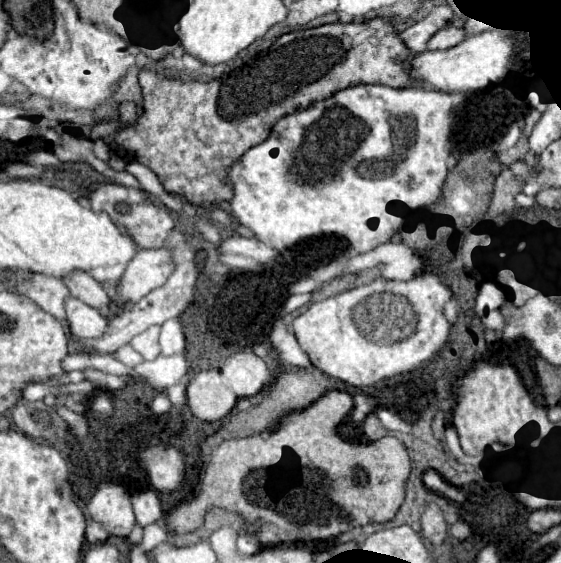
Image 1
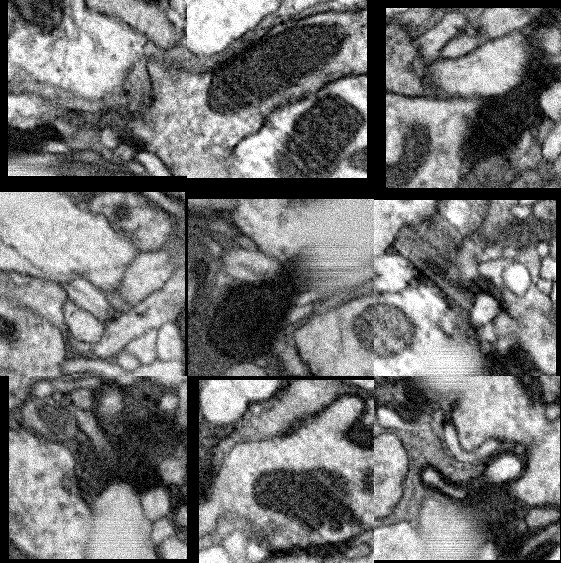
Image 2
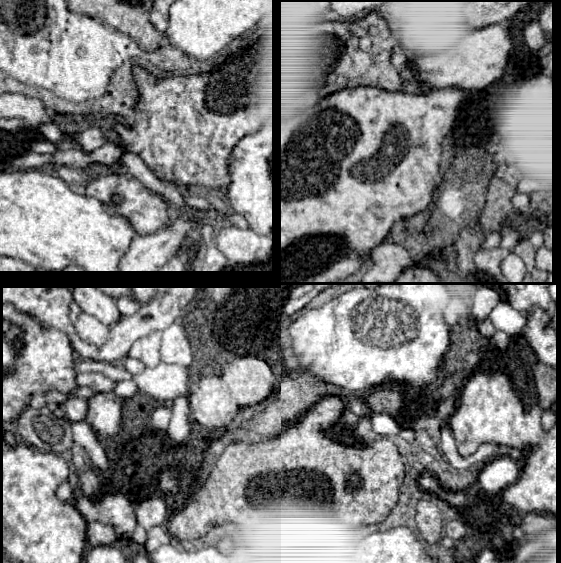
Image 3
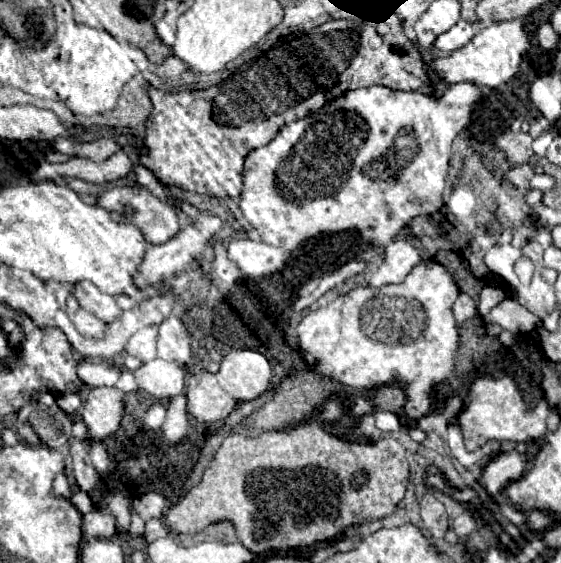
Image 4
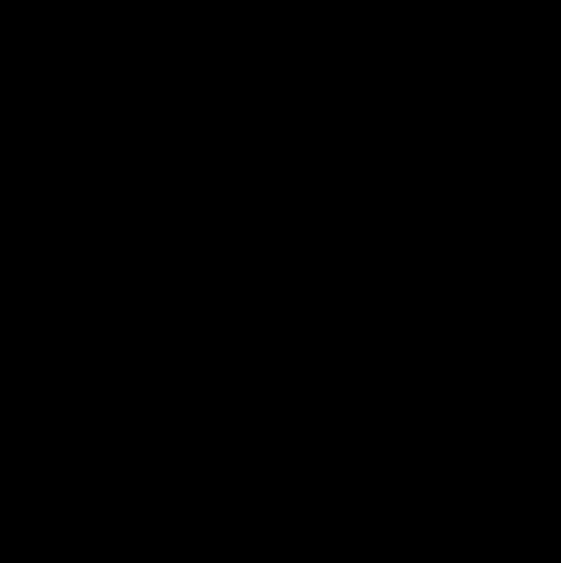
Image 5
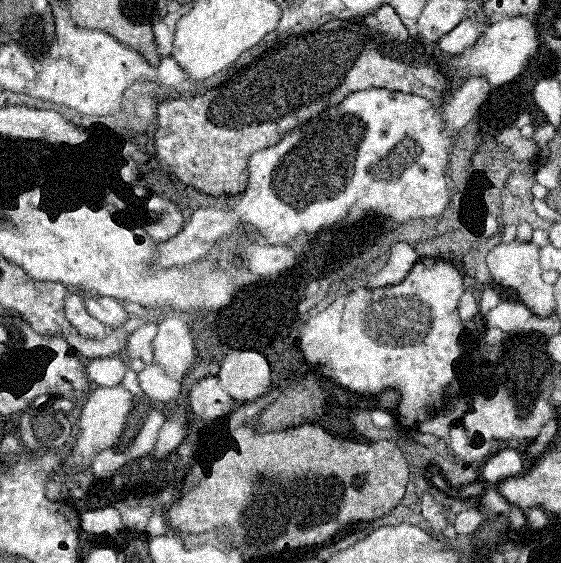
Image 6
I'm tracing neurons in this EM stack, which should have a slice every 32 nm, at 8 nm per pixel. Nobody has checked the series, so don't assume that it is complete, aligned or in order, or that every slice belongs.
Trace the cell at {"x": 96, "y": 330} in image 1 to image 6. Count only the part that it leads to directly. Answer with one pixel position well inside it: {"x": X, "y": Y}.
{"x": 87, "y": 326}

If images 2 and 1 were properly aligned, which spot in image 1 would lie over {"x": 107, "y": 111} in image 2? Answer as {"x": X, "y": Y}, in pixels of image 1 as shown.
{"x": 99, "y": 123}

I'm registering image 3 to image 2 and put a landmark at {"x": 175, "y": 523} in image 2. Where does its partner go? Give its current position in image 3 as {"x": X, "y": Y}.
{"x": 170, "y": 533}

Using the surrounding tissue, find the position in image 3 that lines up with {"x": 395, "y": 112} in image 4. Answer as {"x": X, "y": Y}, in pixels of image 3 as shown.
{"x": 385, "y": 113}

